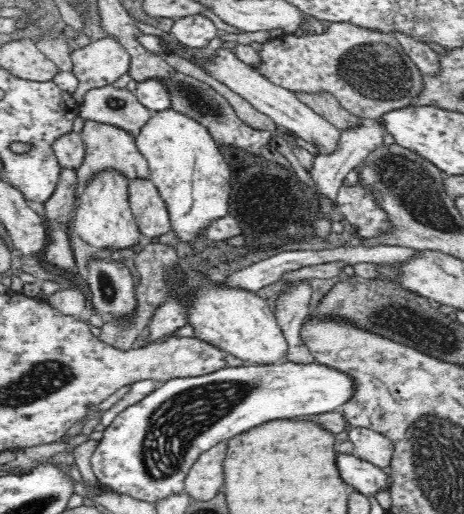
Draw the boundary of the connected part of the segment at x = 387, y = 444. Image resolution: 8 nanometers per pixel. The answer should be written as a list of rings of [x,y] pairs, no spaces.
[[[351,427],[349,441],[354,445],[353,454],[360,460],[371,462],[378,468],[388,469],[393,455],[393,442],[384,435],[362,427]]]

